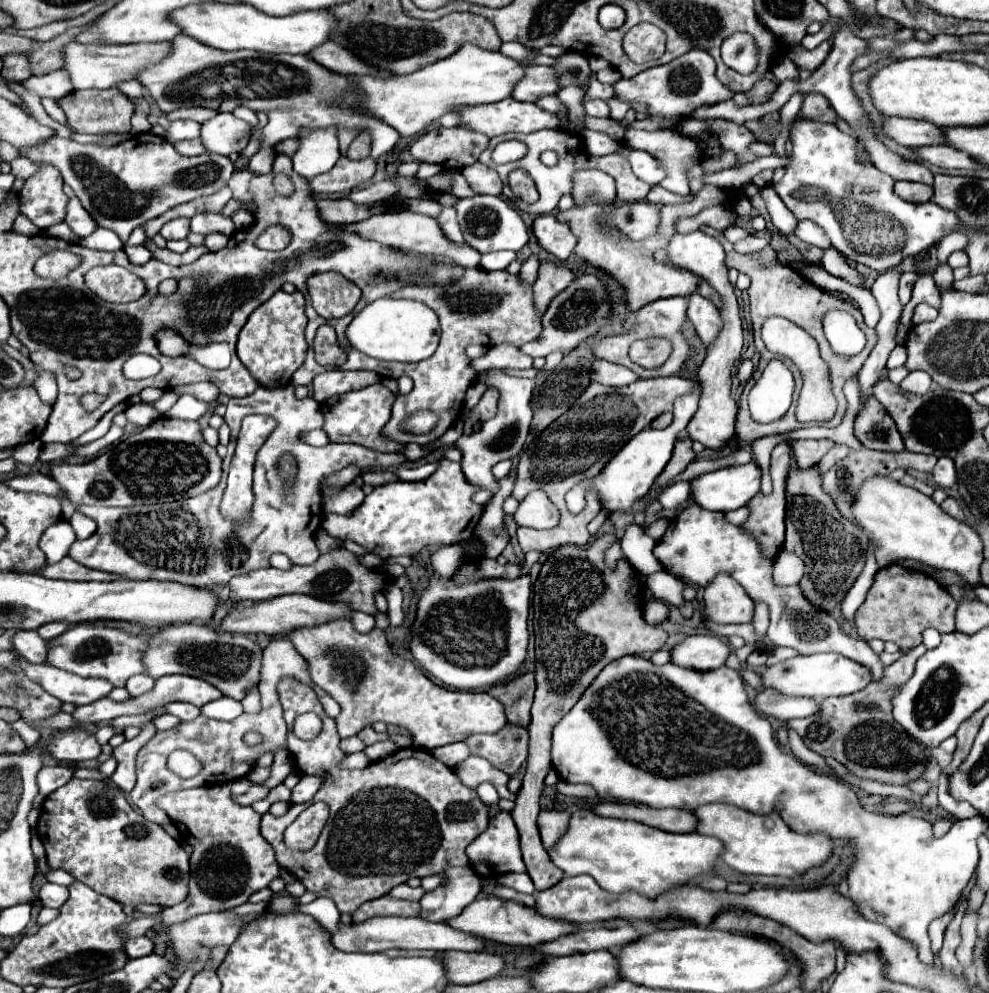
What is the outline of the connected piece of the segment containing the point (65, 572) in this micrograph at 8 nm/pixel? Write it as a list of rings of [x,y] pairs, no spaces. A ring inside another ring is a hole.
[[[64,556],[58,564],[48,564],[40,574],[46,578],[58,578],[58,580],[120,580],[124,578],[124,576],[86,568],[78,564],[76,560],[72,560],[70,556]]]

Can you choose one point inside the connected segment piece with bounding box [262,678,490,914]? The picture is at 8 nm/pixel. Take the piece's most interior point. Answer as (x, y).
(390, 821)

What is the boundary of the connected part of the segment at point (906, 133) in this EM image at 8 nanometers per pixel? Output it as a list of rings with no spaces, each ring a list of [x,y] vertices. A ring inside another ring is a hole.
[[[886,118],[884,130],[890,138],[904,146],[940,146],[944,144],[944,128],[932,126],[932,122],[924,120],[908,120],[908,118]]]

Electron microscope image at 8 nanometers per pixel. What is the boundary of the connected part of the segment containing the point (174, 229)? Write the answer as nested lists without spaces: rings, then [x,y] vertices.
[[[174,218],[160,230],[166,240],[182,240],[190,232],[190,218]]]

